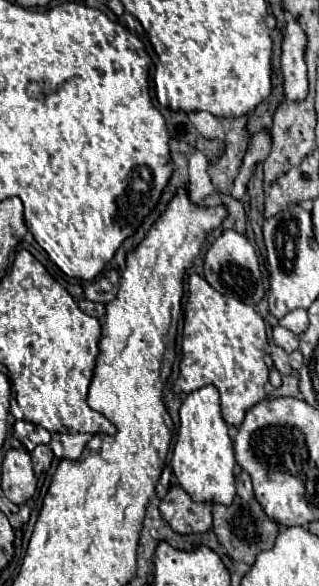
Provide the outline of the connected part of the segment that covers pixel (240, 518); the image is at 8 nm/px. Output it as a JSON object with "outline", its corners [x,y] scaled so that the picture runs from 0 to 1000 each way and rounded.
{"outline":[[[755,804],[743,811],[737,828],[743,828],[743,845],[737,845],[737,855],[730,855],[724,865],[668,862],[668,906],[687,920],[687,927],[712,937],[724,954],[793,964],[806,944],[818,944],[831,937],[850,937],[850,930],[862,927],[862,920],[875,913],[875,896],[831,879],[824,865],[793,848],[787,817],[768,804]]]}

